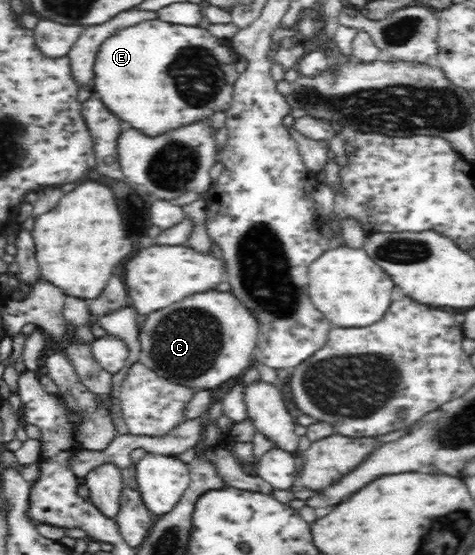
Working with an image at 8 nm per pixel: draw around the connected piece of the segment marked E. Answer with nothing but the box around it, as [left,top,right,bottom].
[94,20,240,136]

